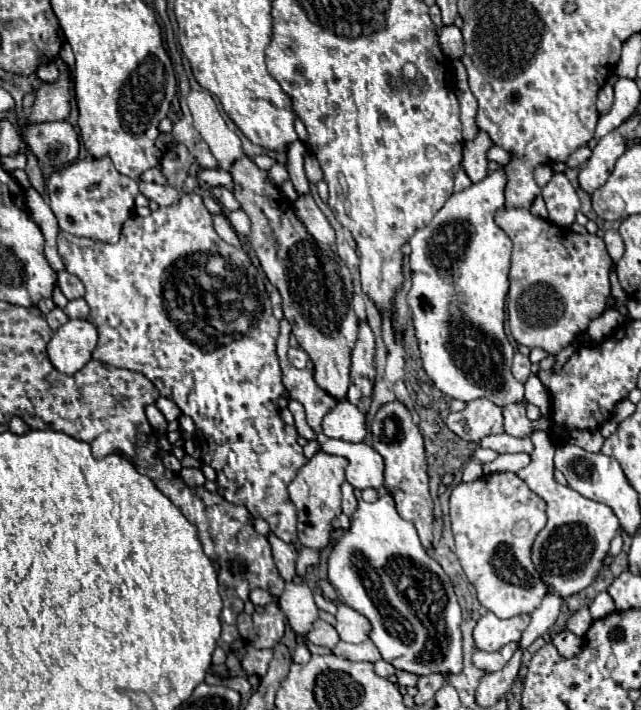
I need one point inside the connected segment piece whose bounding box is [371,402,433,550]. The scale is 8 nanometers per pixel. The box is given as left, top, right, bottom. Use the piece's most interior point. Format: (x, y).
(395, 437)

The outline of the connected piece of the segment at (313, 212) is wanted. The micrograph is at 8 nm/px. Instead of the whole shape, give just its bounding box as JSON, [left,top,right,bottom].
[295,194,335,244]

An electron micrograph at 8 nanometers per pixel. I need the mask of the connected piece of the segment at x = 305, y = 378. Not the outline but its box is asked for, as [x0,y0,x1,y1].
[277,318,339,434]

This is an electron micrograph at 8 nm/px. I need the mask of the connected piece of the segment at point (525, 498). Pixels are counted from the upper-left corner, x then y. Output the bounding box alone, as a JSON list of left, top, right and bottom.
[449,472,547,618]

